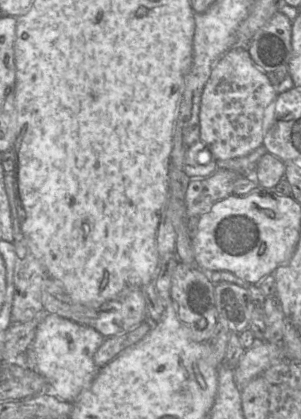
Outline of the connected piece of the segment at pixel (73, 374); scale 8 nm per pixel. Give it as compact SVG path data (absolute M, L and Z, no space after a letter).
M49 313L38 325L23 365L46 379L50 393L73 403L99 372L93 355L104 340L105 337L94 328Z

